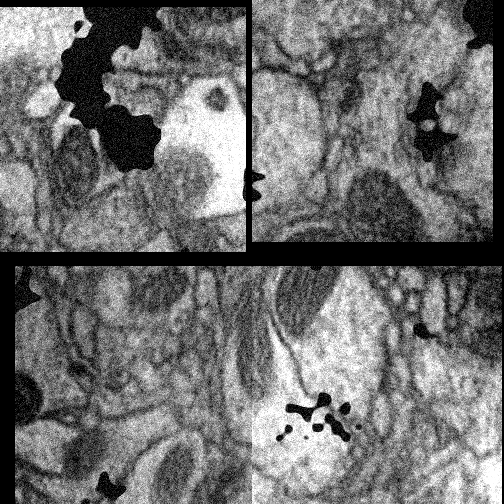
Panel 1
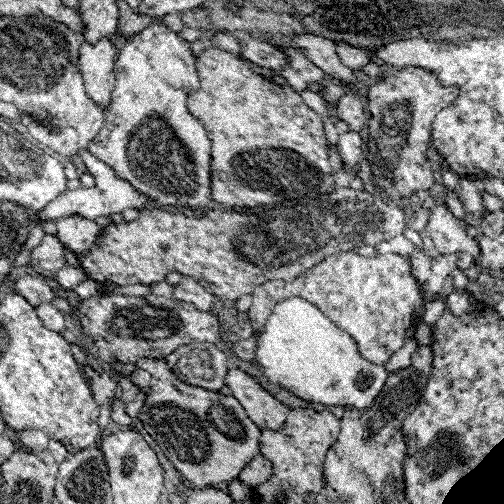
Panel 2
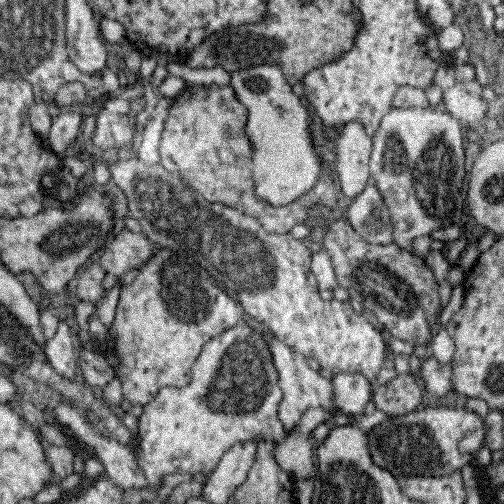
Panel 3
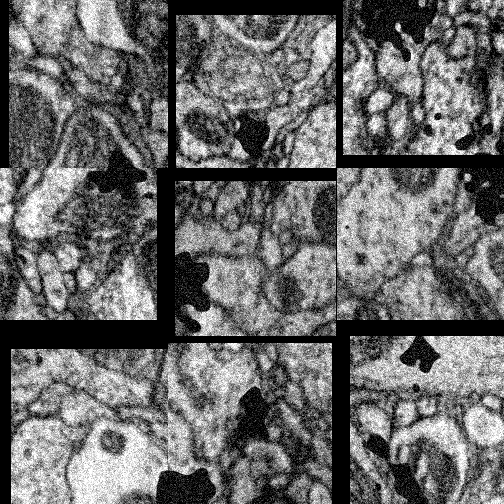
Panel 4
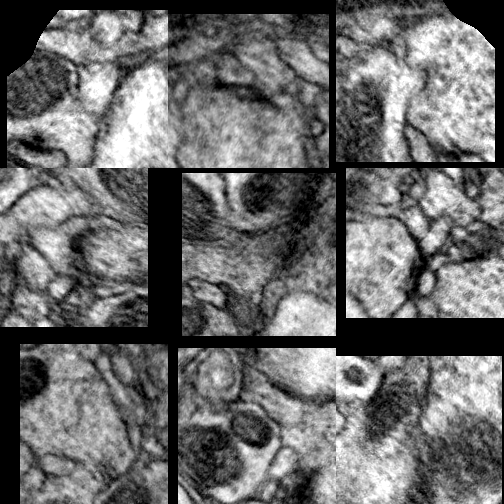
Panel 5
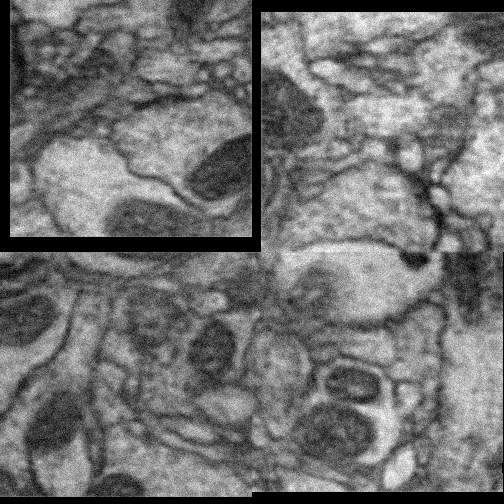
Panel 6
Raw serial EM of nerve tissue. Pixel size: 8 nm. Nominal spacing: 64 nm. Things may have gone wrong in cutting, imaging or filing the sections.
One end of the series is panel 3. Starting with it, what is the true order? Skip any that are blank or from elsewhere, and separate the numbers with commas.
3, 2, 5, 6, 1, 4

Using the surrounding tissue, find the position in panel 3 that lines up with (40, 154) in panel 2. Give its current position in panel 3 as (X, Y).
(322, 469)

